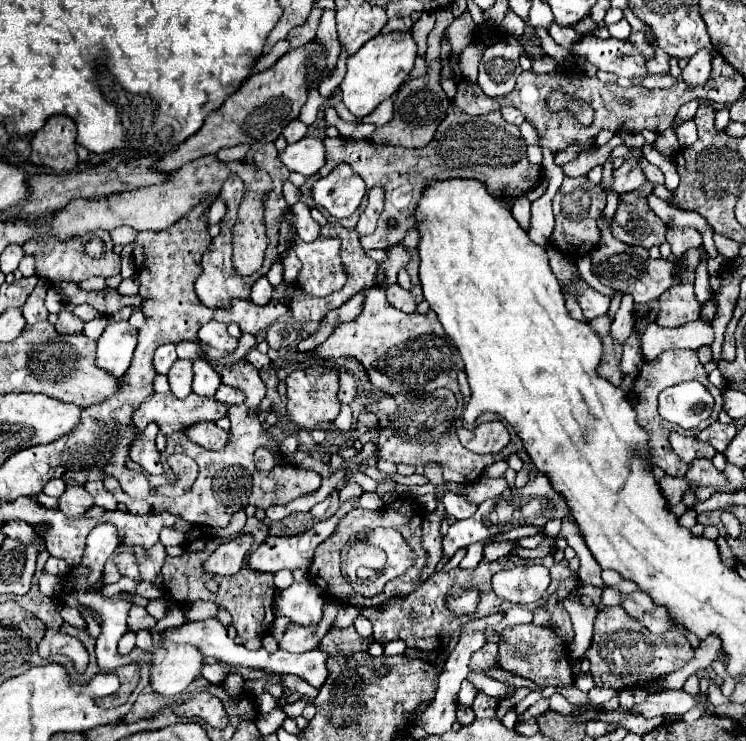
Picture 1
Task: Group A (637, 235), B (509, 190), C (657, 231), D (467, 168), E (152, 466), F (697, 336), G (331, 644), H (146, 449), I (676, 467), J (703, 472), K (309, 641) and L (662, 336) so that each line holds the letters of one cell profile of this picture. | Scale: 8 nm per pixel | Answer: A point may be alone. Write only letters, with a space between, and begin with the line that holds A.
A C
B D
E H
F L
G
I
J
K

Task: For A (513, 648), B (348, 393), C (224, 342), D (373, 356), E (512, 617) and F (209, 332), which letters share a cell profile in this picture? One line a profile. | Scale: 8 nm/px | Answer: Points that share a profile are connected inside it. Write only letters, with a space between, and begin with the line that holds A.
A
B
C F
D
E

